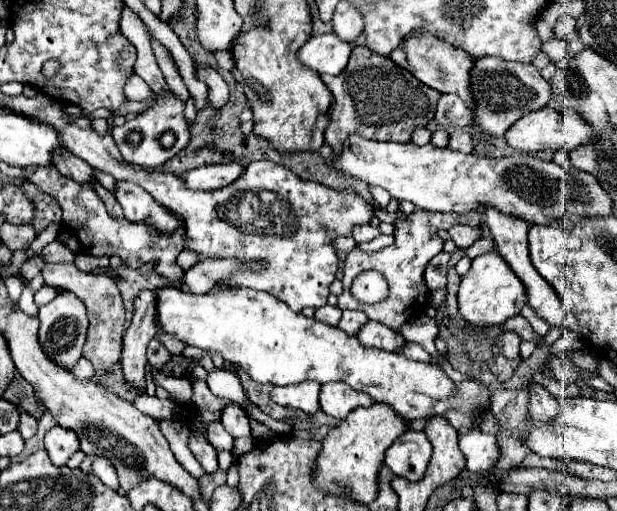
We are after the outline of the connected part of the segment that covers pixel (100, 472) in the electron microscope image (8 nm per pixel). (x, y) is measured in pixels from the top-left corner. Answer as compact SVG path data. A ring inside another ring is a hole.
M97 457L93 463L93 473L111 489L119 489L119 479L117 479L117 471L113 467L113 463L105 457Z

